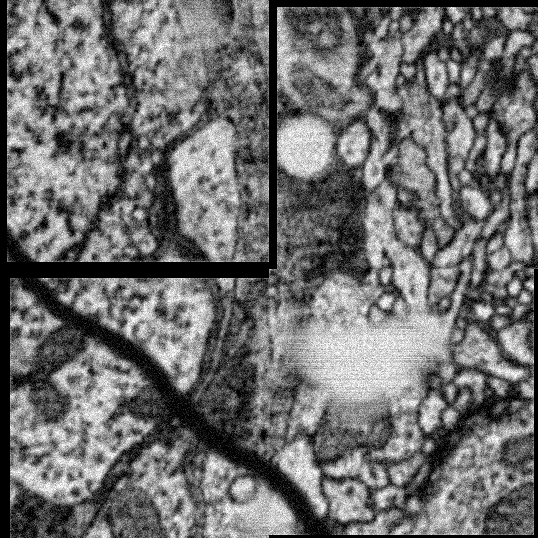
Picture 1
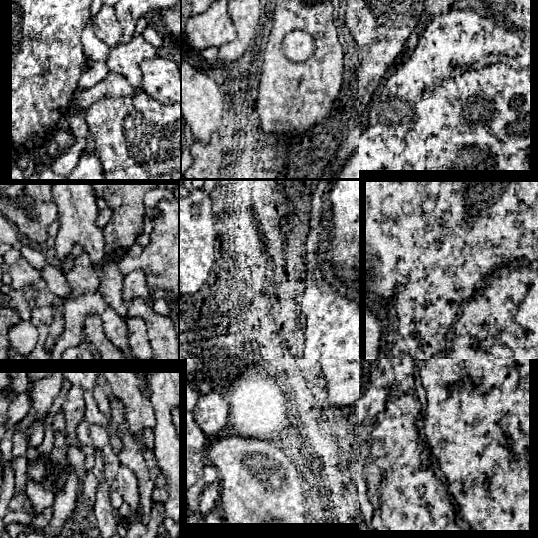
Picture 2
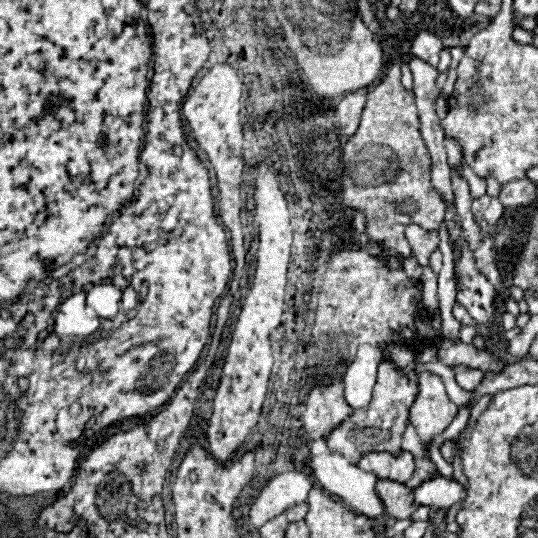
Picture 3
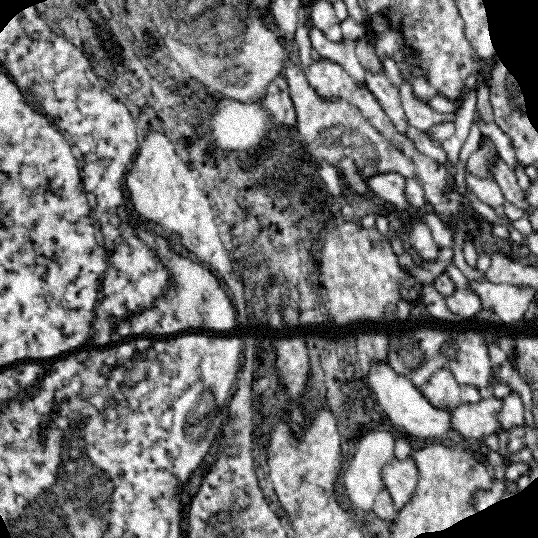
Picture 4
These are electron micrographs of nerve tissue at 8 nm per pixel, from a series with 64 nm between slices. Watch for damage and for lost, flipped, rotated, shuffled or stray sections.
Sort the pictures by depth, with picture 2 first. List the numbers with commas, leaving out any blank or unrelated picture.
2, 1, 4, 3

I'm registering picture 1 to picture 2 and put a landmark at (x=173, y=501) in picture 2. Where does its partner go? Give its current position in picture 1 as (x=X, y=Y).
(x=393, y=60)

